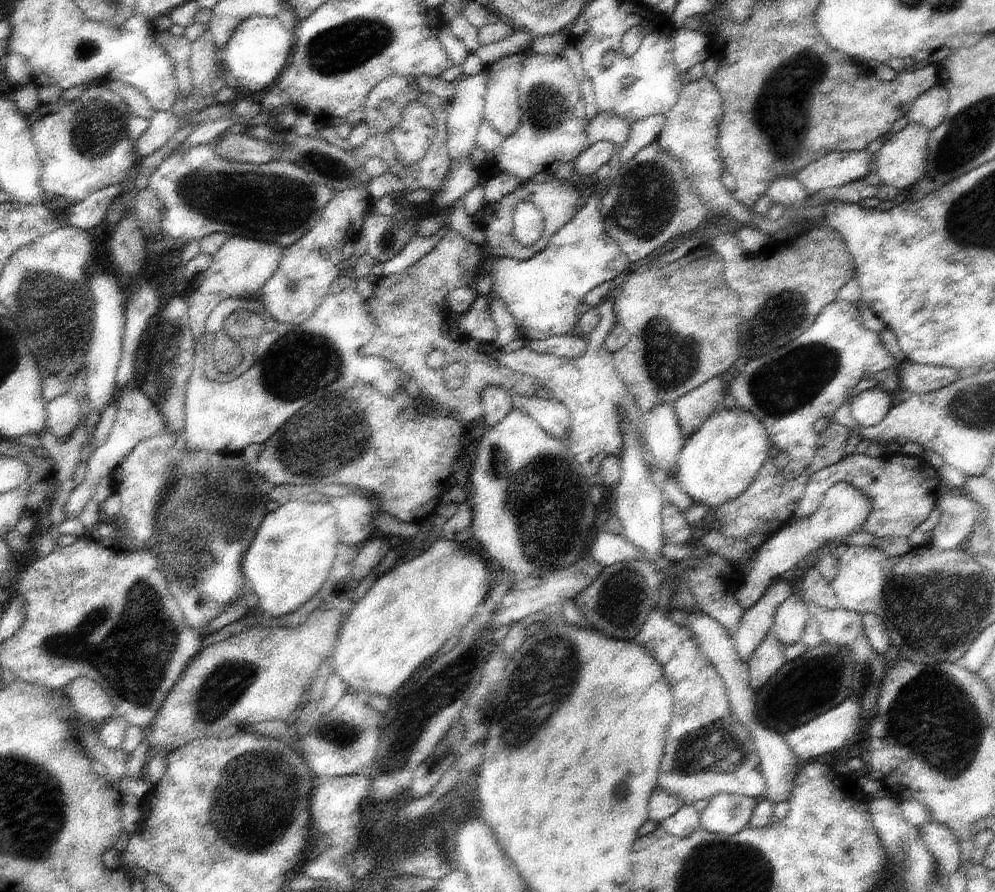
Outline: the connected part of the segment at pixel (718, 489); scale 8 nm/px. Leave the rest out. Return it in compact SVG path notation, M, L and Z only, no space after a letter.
M715 408L711 416L689 436L685 446L677 456L677 482L679 488L693 500L693 504L705 504L715 510L717 506L735 500L739 494L753 484L759 474L759 468L769 456L771 440L765 432L765 426L759 424L749 412L735 408L725 410Z

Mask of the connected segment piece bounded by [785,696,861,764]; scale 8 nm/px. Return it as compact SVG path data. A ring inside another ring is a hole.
M847 696L839 706L827 710L825 714L809 720L803 726L797 726L785 734L785 744L789 746L791 754L801 762L807 764L809 758L817 758L821 754L837 754L845 746L853 746L857 742L857 726L861 718L859 700L855 696Z

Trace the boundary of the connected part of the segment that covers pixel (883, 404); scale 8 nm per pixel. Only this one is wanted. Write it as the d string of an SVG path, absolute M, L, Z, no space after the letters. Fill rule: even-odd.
M879 384L873 390L859 392L851 400L849 410L861 428L869 428L869 426L875 426L877 422L881 422L881 418L893 408L891 402L893 402L891 392Z

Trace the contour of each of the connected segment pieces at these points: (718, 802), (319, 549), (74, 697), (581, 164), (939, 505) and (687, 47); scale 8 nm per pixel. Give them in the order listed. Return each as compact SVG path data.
M715 794L701 810L701 830L733 836L747 828L759 800L737 794Z
M289 500L265 514L241 560L247 588L257 596L265 618L281 622L323 588L331 574L339 542L337 512L329 504Z
M77 678L61 688L61 692L69 700L73 714L77 714L77 718L81 716L83 720L89 720L89 724L93 724L95 728L115 712L115 706L111 704L105 690L89 678Z
M601 140L591 144L585 152L581 152L575 160L573 160L573 176L595 176L595 172L609 162L615 162L615 150L613 150L613 142L609 140Z
M939 488L935 508L939 510L939 520L933 528L929 544L937 550L961 548L977 522L979 504L965 492L951 494L947 488Z
M675 28L673 30L673 46L675 46L675 70L679 74L687 72L691 66L703 62L709 58L709 40L703 32L697 30L685 30L685 28Z

